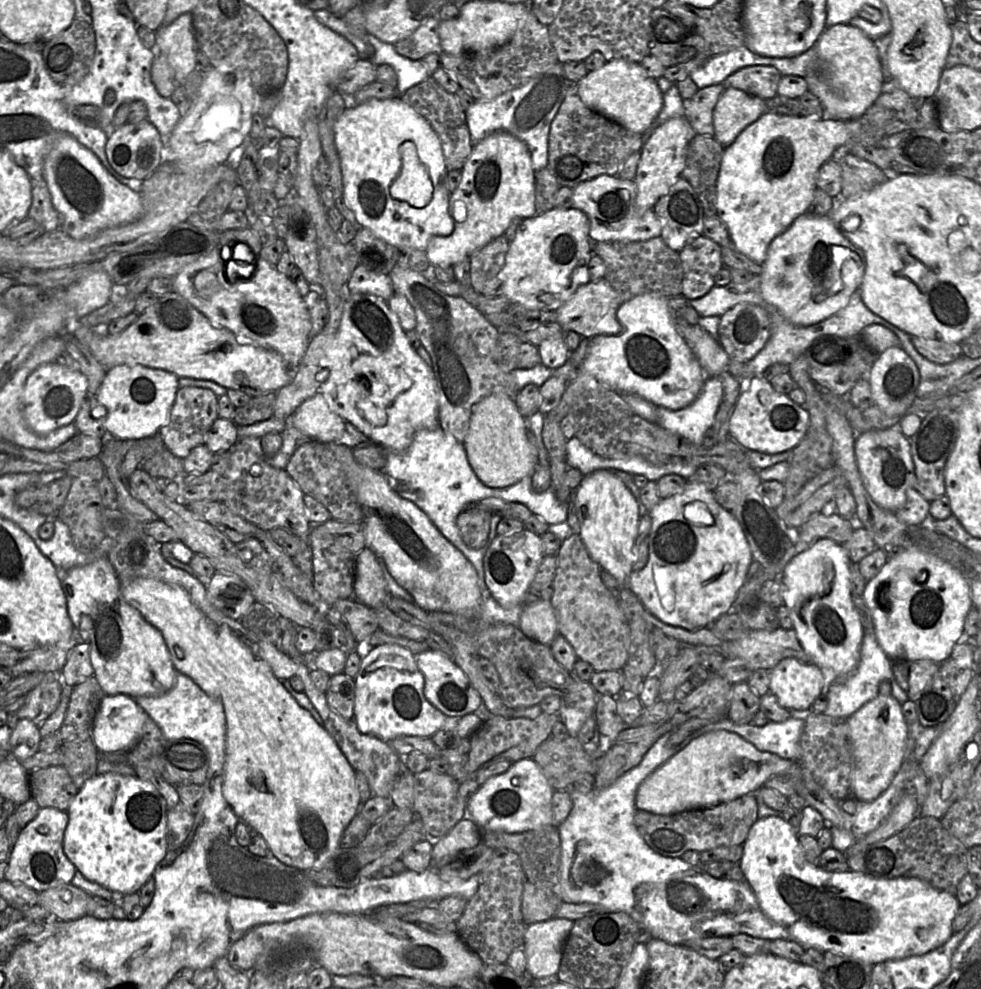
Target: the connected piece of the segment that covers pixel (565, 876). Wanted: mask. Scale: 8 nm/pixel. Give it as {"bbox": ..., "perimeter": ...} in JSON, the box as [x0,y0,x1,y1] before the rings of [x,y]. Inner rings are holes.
{"bbox":[557,709,811,945],"perimeter":[[[811,709],[809,711],[792,711],[793,715],[786,721],[768,721],[764,726],[736,724],[730,719],[723,719],[696,730],[686,741],[674,747],[668,747],[667,742],[671,733],[666,733],[653,744],[637,766],[622,775],[611,786],[605,789],[593,788],[587,793],[569,788],[573,808],[566,820],[557,827],[561,840],[560,897],[562,901],[599,904],[605,908],[605,913],[625,912],[647,929],[653,938],[670,944],[683,945],[689,940],[733,936],[740,933],[766,940],[790,940],[787,929],[770,920],[761,910],[757,898],[746,881],[717,879],[705,872],[701,863],[700,865],[692,865],[681,857],[666,857],[652,850],[641,837],[634,823],[635,799],[639,786],[655,769],[687,746],[693,739],[711,731],[735,732],[760,751],[771,752],[784,759],[800,761],[802,758],[800,737],[806,718],[804,714],[810,711]]]}

